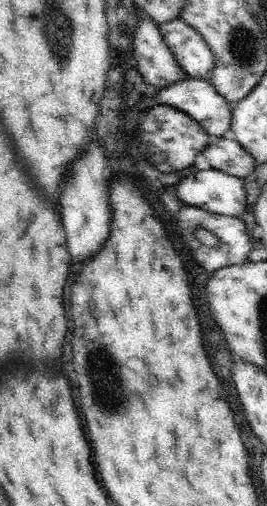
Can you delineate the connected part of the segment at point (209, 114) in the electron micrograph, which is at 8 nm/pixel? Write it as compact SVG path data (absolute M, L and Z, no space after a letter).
M193 79L178 81L165 89L158 89L155 96L160 98L160 105L170 105L188 113L213 139L230 137L230 125L232 124L233 112L230 111L230 104L217 91L208 79Z

